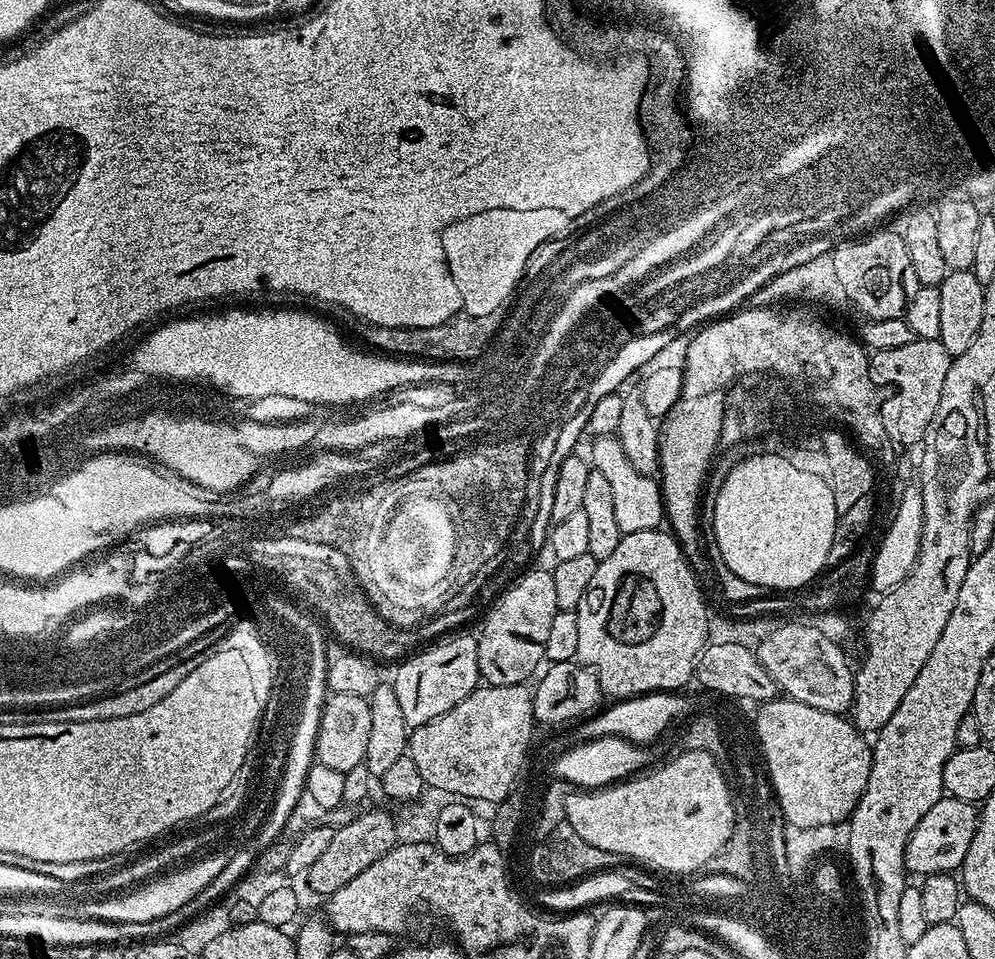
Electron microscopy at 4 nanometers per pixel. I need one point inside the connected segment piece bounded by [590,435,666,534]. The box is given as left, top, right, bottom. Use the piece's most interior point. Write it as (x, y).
(638, 505)

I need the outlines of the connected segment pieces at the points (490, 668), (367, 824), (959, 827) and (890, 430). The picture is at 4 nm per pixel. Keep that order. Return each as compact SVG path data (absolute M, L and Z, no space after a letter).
M536 568L525 576L517 575L483 613L484 625L476 636L481 681L488 686L525 683L527 676L541 667L546 637L557 610L551 571Z
M361 811L350 823L339 825L333 831L330 846L326 846L322 858L318 858L318 862L314 862L314 866L310 866L306 873L309 886L321 898L327 898L342 890L342 886L346 886L346 882L351 882L353 878L358 878L358 874L366 870L366 866L374 866L374 862L378 862L382 854L396 847L396 823L395 819L391 819L384 812Z
M945 795L922 817L922 822L914 826L906 842L904 866L916 878L923 878L939 872L955 873L960 863L966 858L966 850L970 850L970 842L974 842L974 830L978 819L978 808L965 800Z
M914 338L906 342L906 346L897 346L895 350L878 350L871 353L870 378L882 389L887 390L880 417L884 436L888 435L896 444L919 445L923 441L930 422L938 410L938 402L942 398L942 386L946 383L946 374L950 374L953 359L939 339Z

